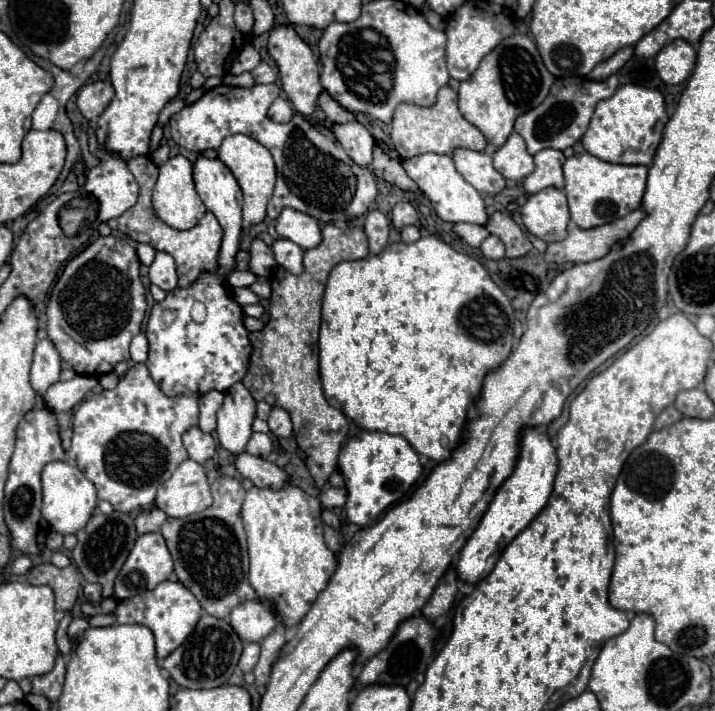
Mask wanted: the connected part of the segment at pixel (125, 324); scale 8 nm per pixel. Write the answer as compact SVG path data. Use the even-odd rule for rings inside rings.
M110 235L98 237L60 275L46 311L48 337L78 375L106 375L114 371L116 363L130 359L128 345L140 333L146 313L146 295L138 271L136 251Z

